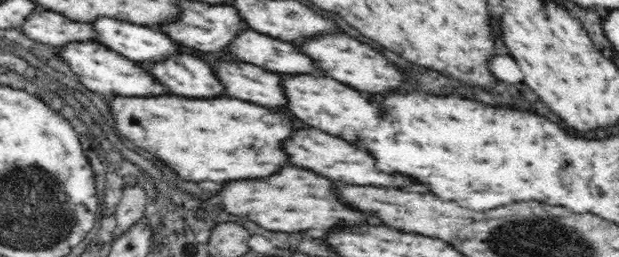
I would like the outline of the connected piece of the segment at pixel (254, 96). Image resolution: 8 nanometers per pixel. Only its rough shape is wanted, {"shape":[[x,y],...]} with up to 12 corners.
{"shape":[[217,61],[229,97],[285,107],[279,75],[252,63]]}

